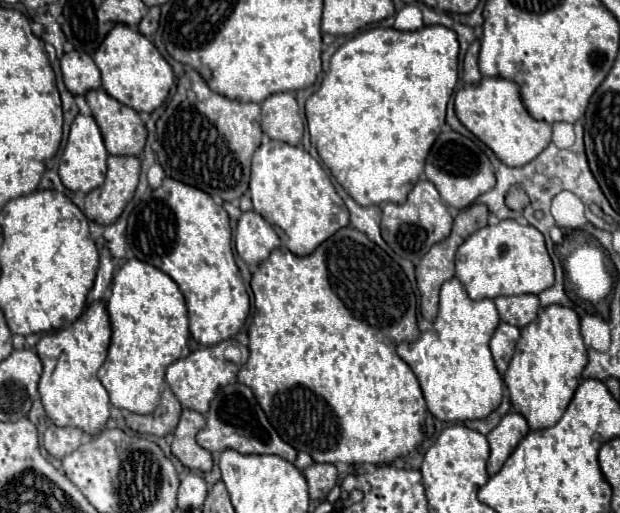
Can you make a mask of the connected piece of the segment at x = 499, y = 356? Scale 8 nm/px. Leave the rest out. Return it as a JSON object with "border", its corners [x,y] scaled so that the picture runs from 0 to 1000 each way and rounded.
{"border":[[[811,628],[802,635],[789,674],[792,674],[792,690],[795,690],[795,702],[798,702],[805,729],[818,725],[821,706],[831,690],[834,663],[837,663],[837,639],[831,639],[824,632],[811,632]]]}

